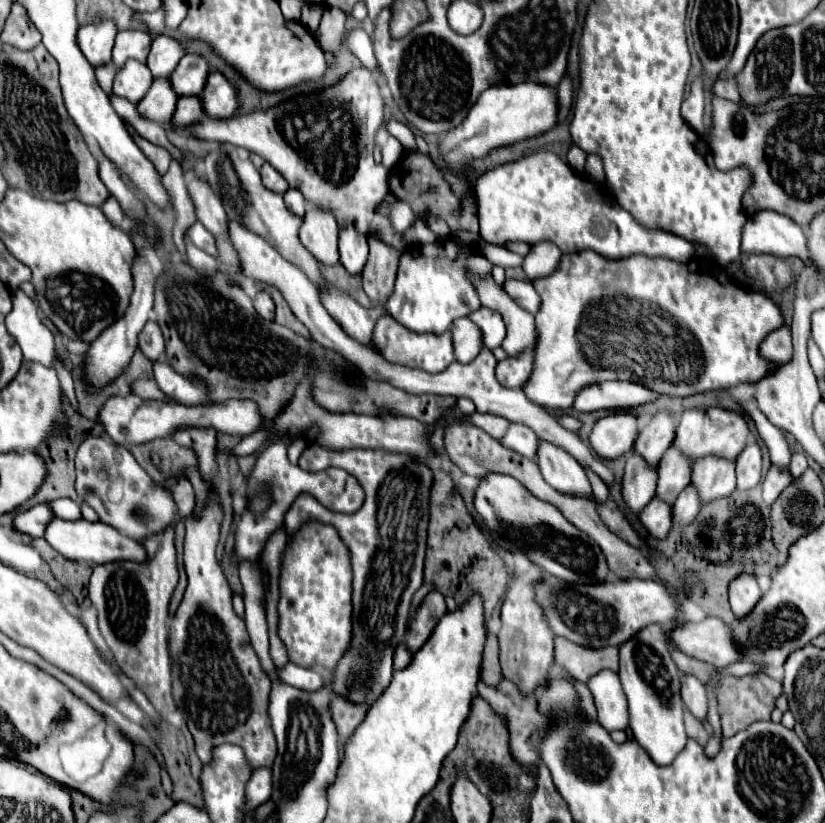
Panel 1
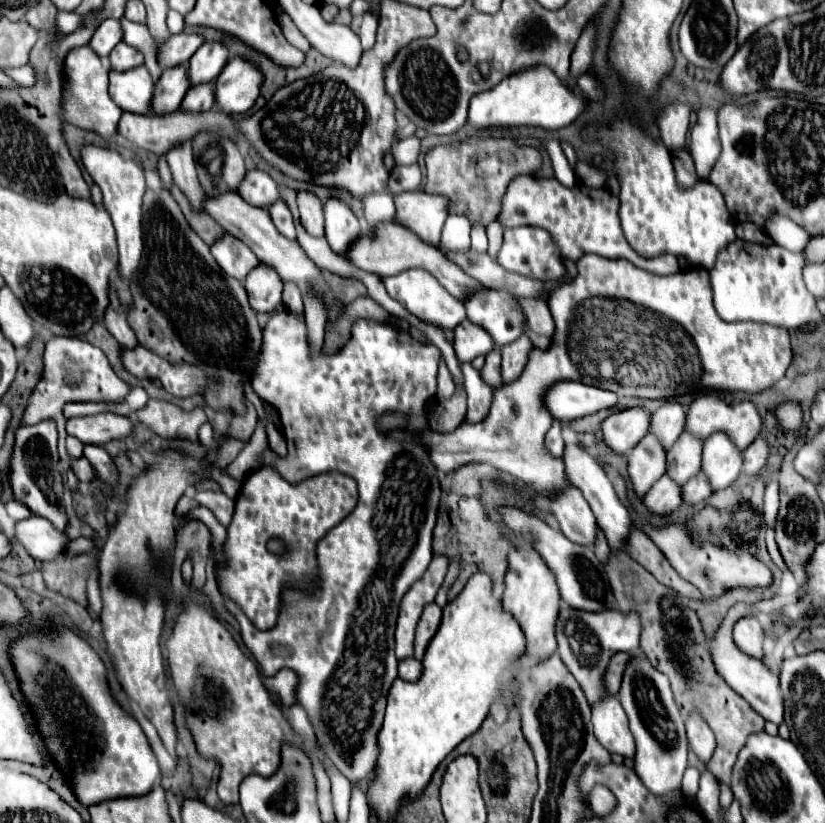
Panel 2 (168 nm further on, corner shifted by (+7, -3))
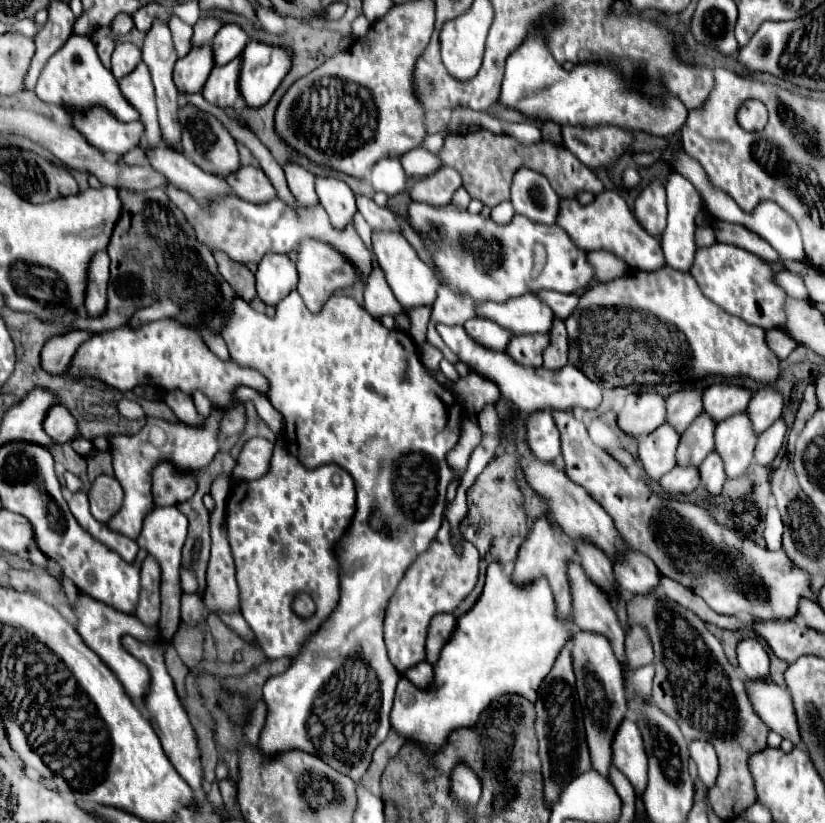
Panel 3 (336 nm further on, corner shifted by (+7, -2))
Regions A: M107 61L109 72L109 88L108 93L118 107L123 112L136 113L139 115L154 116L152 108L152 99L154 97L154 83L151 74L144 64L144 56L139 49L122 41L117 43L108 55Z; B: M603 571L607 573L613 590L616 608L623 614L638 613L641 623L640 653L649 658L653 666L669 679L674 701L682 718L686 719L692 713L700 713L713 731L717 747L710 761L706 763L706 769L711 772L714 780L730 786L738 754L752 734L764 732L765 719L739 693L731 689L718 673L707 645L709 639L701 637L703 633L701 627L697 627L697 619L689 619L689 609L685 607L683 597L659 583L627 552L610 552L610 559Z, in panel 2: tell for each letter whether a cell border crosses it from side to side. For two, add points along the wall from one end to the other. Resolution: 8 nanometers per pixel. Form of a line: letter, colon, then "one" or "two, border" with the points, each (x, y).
A: two, border (143, 64), (138, 64), (121, 71), (109, 70)
B: one

